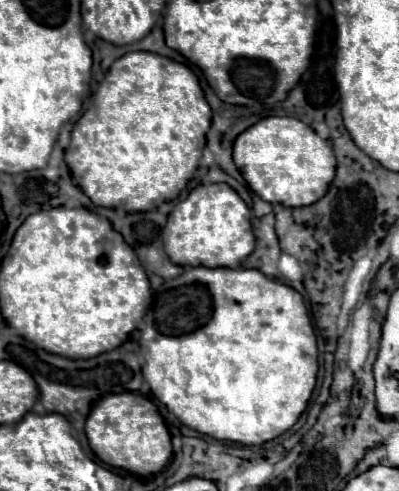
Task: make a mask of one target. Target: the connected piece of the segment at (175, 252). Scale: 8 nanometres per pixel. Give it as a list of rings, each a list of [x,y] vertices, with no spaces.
[[[226,183],[194,188],[186,200],[176,204],[164,228],[164,250],[178,266],[238,268],[254,250],[250,208]]]

